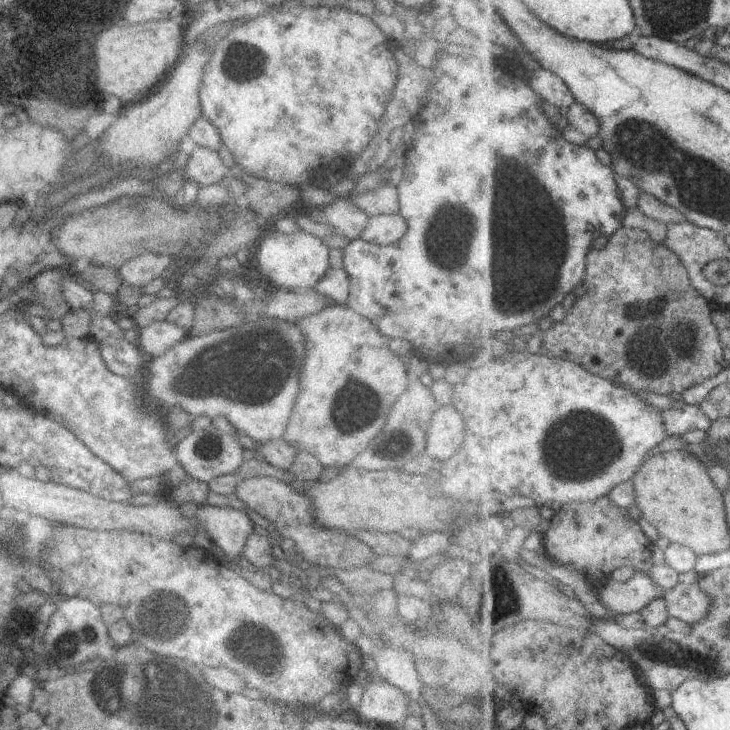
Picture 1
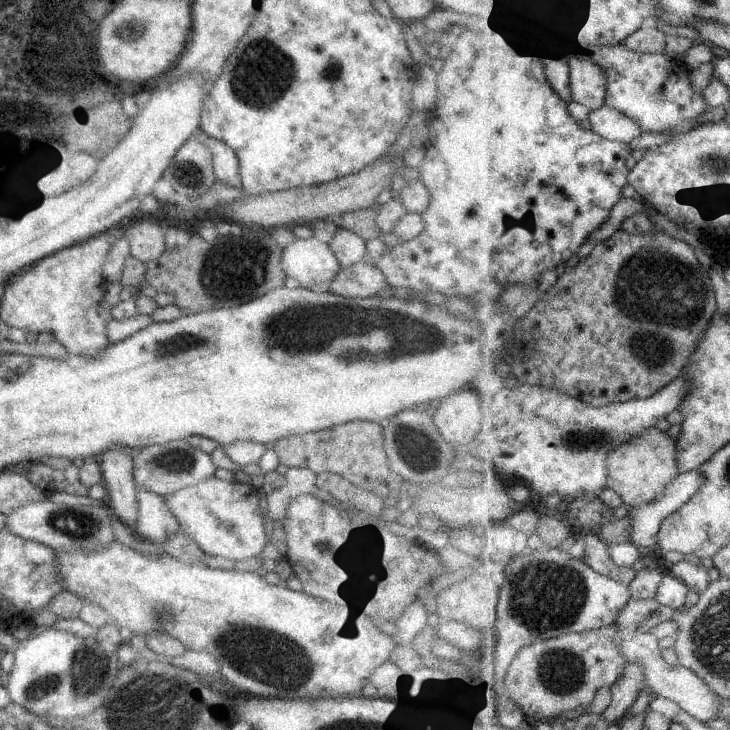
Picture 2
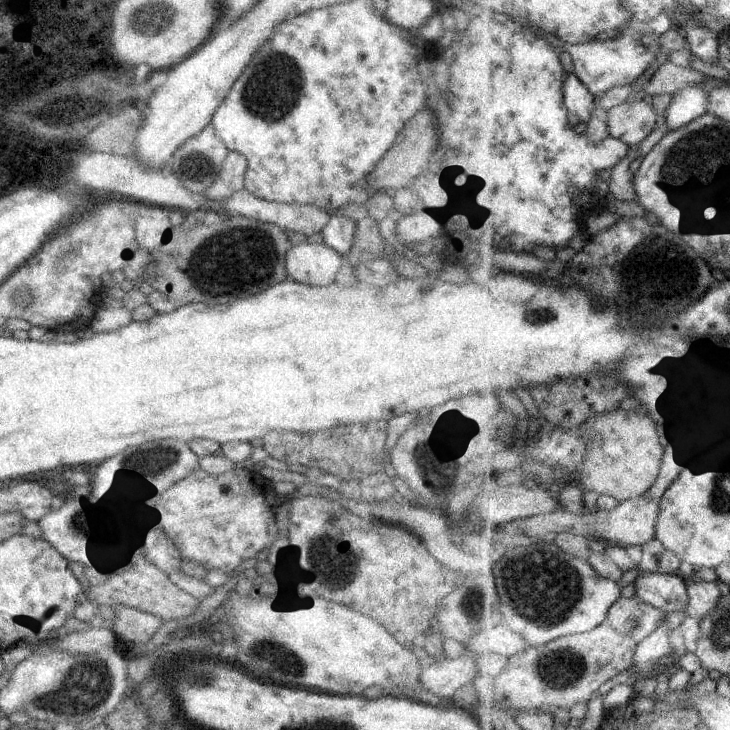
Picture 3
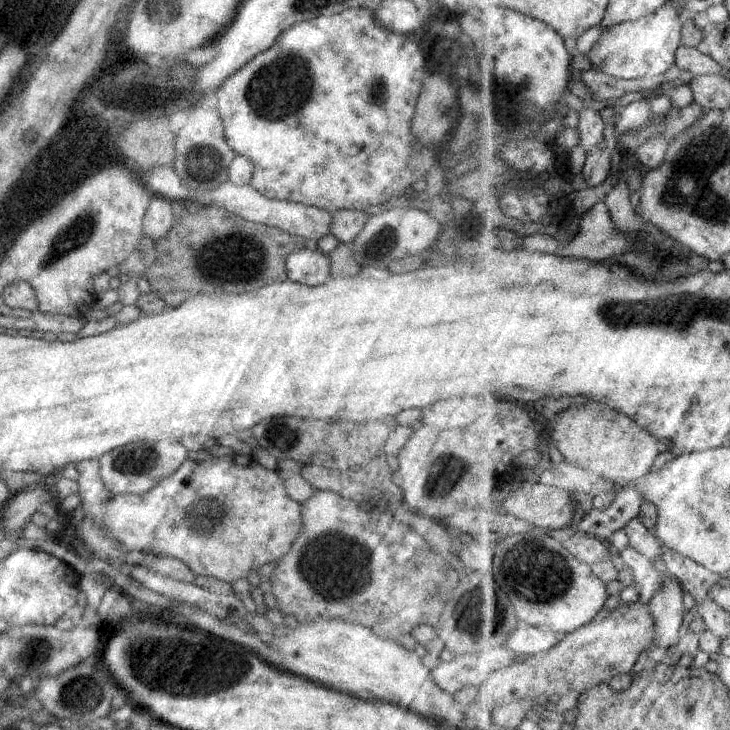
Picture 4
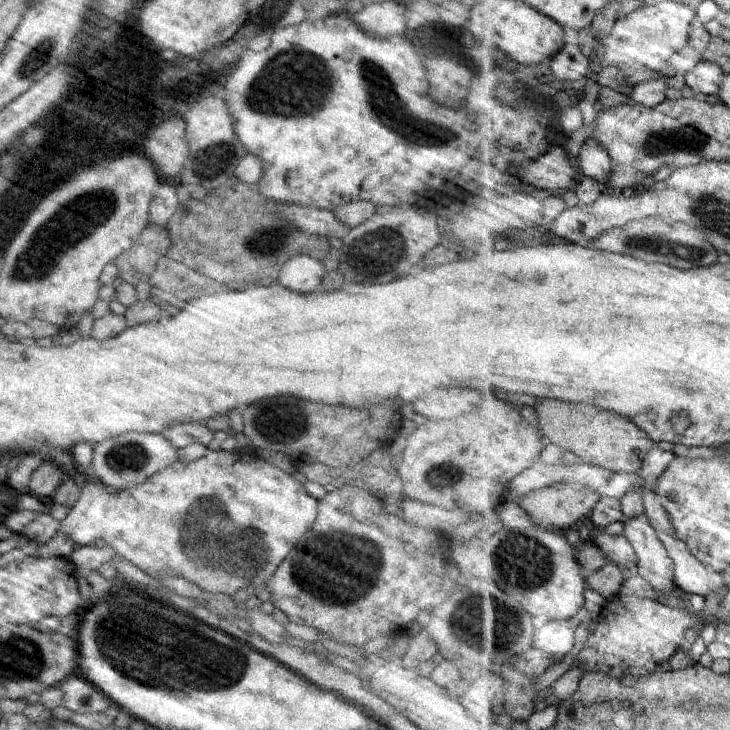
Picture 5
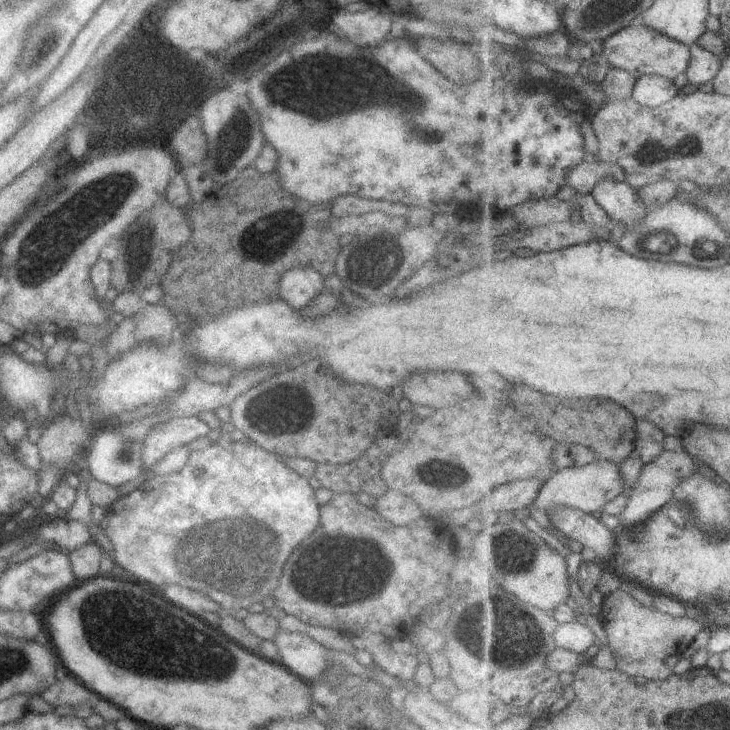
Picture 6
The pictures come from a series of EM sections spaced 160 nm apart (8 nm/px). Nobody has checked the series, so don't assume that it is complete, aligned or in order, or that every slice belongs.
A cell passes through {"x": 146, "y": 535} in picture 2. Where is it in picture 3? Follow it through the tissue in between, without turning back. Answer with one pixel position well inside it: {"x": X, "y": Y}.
{"x": 156, "y": 549}

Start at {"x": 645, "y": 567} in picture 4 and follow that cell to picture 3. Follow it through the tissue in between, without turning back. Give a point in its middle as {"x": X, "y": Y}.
{"x": 669, "y": 592}

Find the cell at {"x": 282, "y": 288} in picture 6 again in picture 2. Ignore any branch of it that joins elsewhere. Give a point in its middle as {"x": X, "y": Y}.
{"x": 310, "y": 262}

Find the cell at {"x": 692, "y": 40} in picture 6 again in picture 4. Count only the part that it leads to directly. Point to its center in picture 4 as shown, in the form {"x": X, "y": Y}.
{"x": 642, "y": 48}

